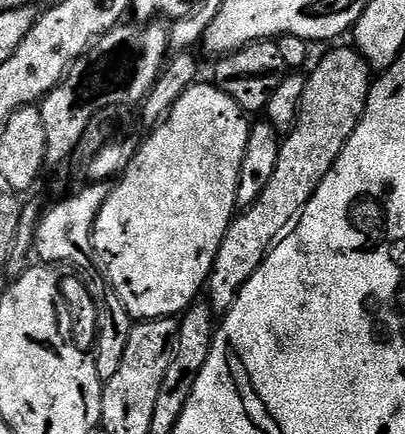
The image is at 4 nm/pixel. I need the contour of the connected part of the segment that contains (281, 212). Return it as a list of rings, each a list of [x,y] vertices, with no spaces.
[[[352,46],[331,49],[318,62],[317,69],[308,73],[297,121],[293,123],[292,132],[281,141],[279,162],[275,174],[271,174],[271,182],[267,182],[263,194],[259,194],[250,208],[234,215],[227,234],[223,234],[223,242],[219,242],[207,281],[207,303],[214,313],[224,314],[231,310],[239,290],[247,286],[251,274],[255,274],[269,257],[279,237],[297,223],[307,202],[311,202],[331,166],[335,166],[343,146],[351,134],[355,134],[355,126],[359,126],[367,106],[370,87],[369,63]]]

